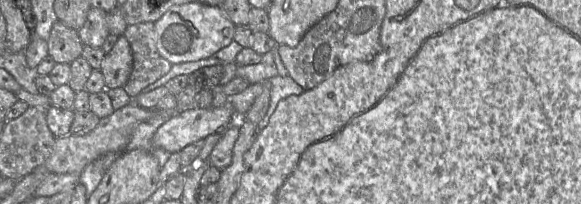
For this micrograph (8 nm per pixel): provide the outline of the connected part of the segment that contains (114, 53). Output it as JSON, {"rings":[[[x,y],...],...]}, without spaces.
{"rings":[[[119,36],[113,48],[104,55],[100,71],[104,76],[106,89],[123,87],[133,68],[133,55],[129,41]]]}

